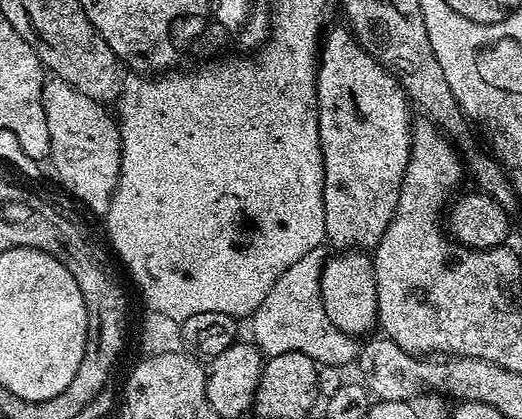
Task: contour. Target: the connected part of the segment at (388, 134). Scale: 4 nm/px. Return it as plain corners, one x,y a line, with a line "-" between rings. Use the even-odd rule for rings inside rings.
331,29
323,38
316,74
316,111
324,151
324,235
333,250
372,251
396,218
404,172
412,160
414,120
408,110
410,97
392,70
381,65
359,41
347,41
342,30

